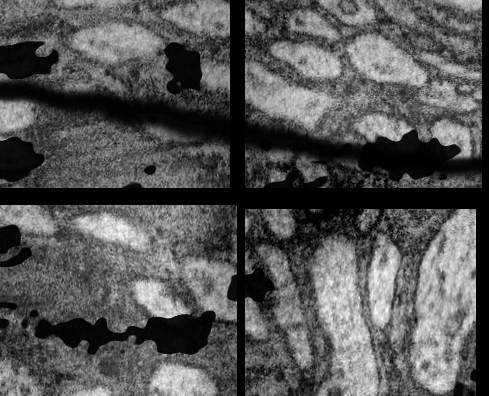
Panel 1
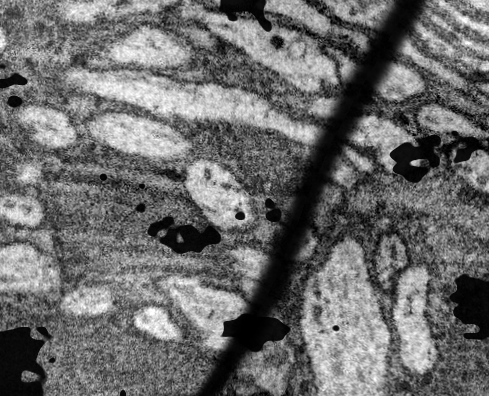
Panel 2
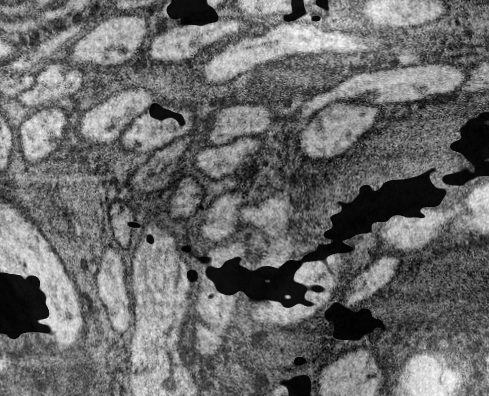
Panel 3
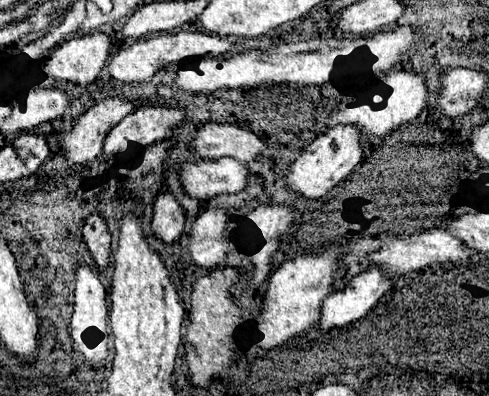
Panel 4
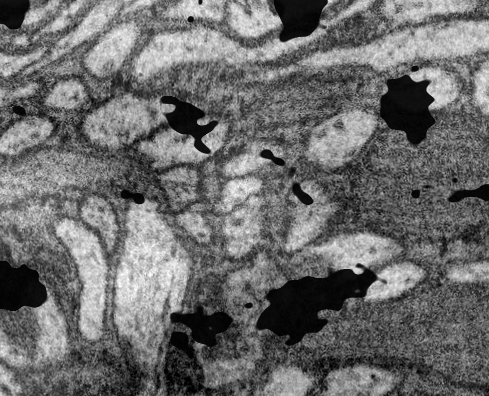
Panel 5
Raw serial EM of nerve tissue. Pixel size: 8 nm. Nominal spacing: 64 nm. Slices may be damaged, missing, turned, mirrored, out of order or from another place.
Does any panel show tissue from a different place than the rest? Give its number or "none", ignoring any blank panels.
none

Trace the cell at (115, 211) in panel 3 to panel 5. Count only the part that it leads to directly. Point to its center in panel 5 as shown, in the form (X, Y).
(99, 215)

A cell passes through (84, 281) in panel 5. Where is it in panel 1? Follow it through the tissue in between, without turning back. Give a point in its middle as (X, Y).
(385, 259)

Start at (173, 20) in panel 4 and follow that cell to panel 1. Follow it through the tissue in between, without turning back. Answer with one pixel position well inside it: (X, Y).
(309, 21)

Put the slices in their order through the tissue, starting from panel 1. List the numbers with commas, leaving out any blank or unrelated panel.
1, 3, 4, 2, 5

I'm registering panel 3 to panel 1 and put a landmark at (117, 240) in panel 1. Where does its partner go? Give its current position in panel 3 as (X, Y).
(384, 242)

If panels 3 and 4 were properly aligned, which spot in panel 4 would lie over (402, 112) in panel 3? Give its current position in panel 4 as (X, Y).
(369, 154)

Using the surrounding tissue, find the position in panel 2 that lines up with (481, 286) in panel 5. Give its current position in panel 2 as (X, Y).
(59, 325)

